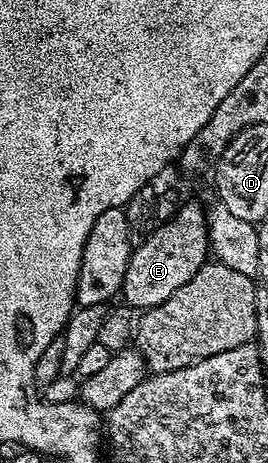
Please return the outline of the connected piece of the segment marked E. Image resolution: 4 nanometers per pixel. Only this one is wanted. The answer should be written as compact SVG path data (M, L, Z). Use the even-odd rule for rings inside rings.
M184 202L175 216L158 224L140 243L131 252L121 295L132 308L146 309L169 301L208 262L207 211Z

